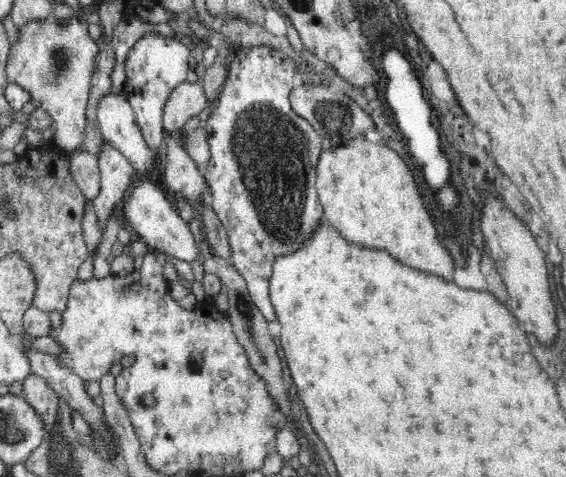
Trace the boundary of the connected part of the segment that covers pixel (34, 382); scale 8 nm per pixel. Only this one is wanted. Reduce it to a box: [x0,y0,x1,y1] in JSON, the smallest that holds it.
[22,373,59,440]

